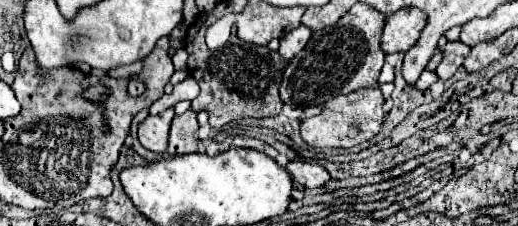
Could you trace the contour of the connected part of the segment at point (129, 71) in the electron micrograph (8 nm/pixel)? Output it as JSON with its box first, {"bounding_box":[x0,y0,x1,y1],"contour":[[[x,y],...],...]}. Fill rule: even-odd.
{"bounding_box":[107,61,143,79],"contour":[[[138,61],[131,65],[125,65],[116,69],[111,69],[111,71],[107,72],[107,75],[116,79],[121,77],[126,78],[140,73],[140,71],[142,70],[142,67],[143,67],[142,62]]]}

